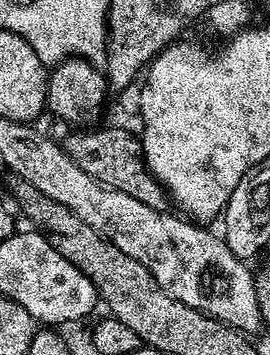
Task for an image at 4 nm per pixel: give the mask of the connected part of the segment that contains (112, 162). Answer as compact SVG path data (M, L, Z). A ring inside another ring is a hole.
M102 128L99 132L90 131L94 130L74 130L71 131L74 132L71 136L61 137L60 143L64 154L68 154L68 158L72 158L72 162L76 162L76 166L80 166L80 170L84 170L84 174L96 178L96 182L100 182L112 190L120 190L120 194L128 194L131 198L144 202L144 206L152 206L152 210L167 211L168 193L159 184L158 179L150 173L150 168L146 165L146 157L142 154L141 139L135 133L133 136L132 133L125 132L122 128Z

